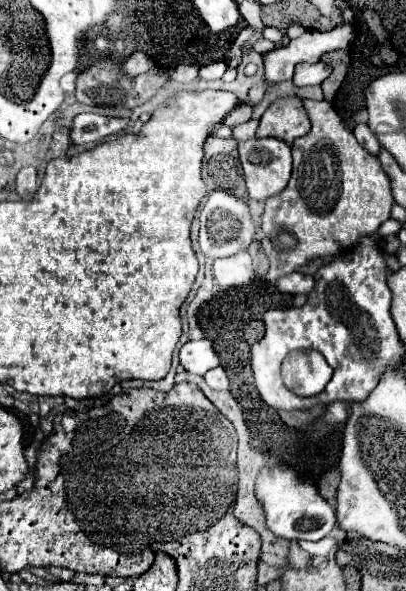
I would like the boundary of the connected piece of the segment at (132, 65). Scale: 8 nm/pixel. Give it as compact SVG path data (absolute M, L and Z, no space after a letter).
M133 52L125 62L125 74L129 78L135 78L137 74L147 72L151 66L153 66L153 60L145 52Z

